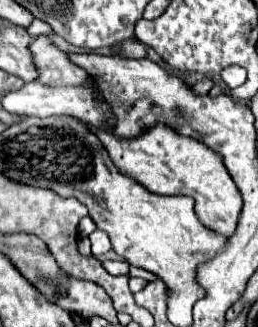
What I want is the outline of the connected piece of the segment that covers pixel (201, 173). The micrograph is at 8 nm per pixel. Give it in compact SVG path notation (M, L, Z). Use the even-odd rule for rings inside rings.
M156 125L150 129L150 133L144 133L132 141L116 139L112 129L100 131L98 137L122 173L138 179L138 183L152 193L192 197L196 201L196 215L202 223L226 237L234 235L242 211L242 195L222 165L218 153L206 149L206 145L190 141L190 137L178 137L178 133L170 133L166 125Z

